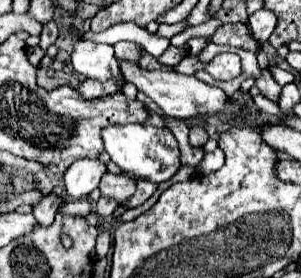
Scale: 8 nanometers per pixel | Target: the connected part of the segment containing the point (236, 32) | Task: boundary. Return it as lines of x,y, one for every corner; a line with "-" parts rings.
236,22
236,24
222,24
214,30
214,34
210,36
210,40
214,44
230,44
230,46
238,46
238,48
248,48
252,52
256,52
256,40
248,34
246,24

